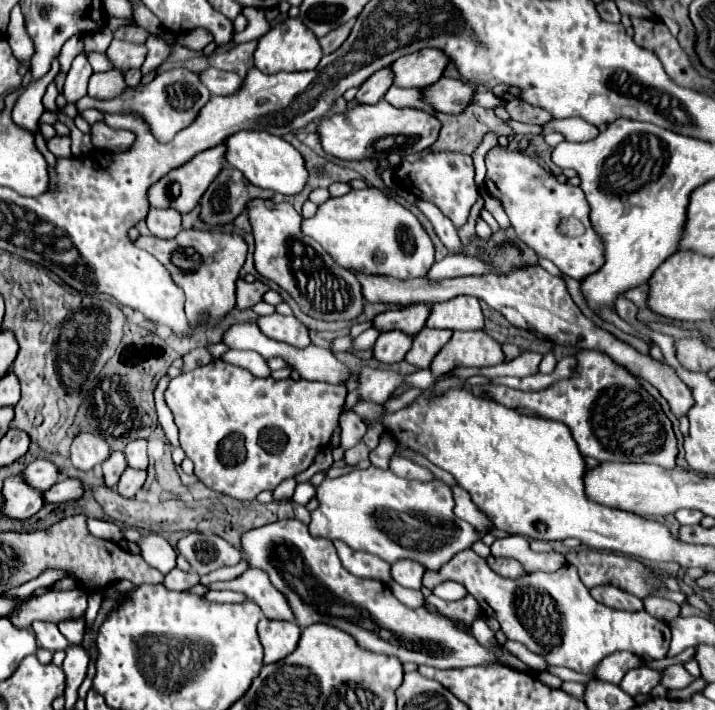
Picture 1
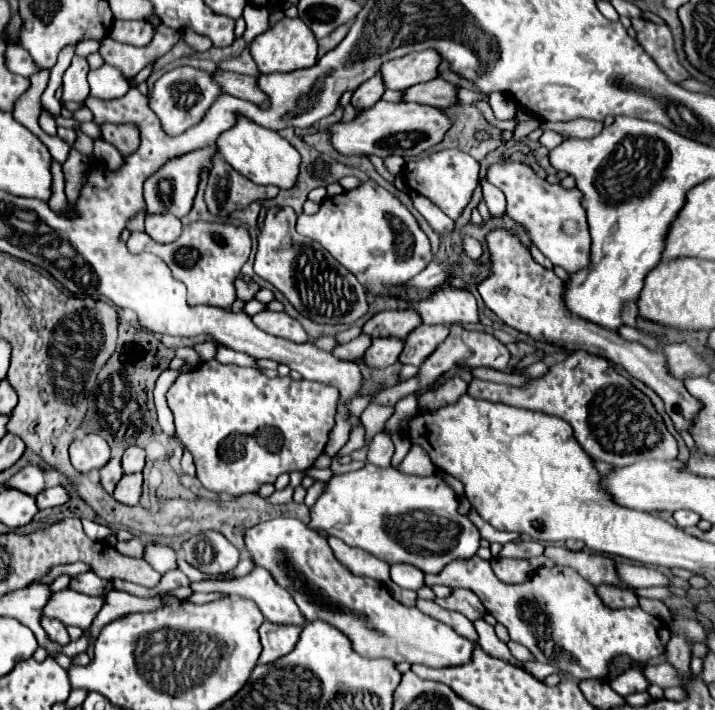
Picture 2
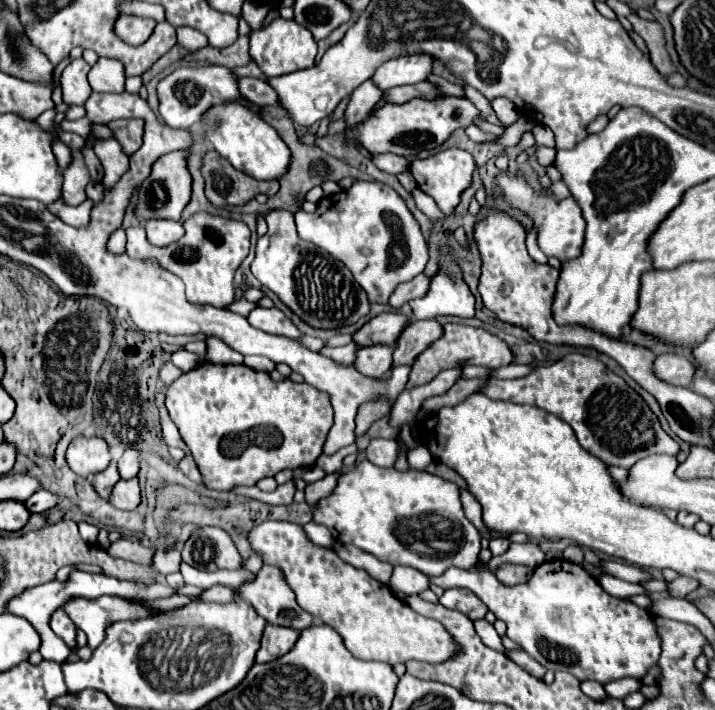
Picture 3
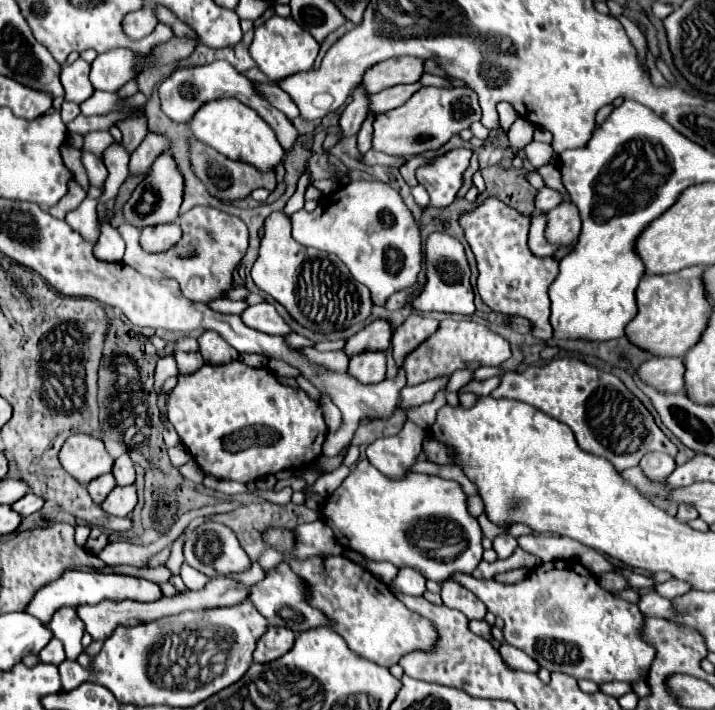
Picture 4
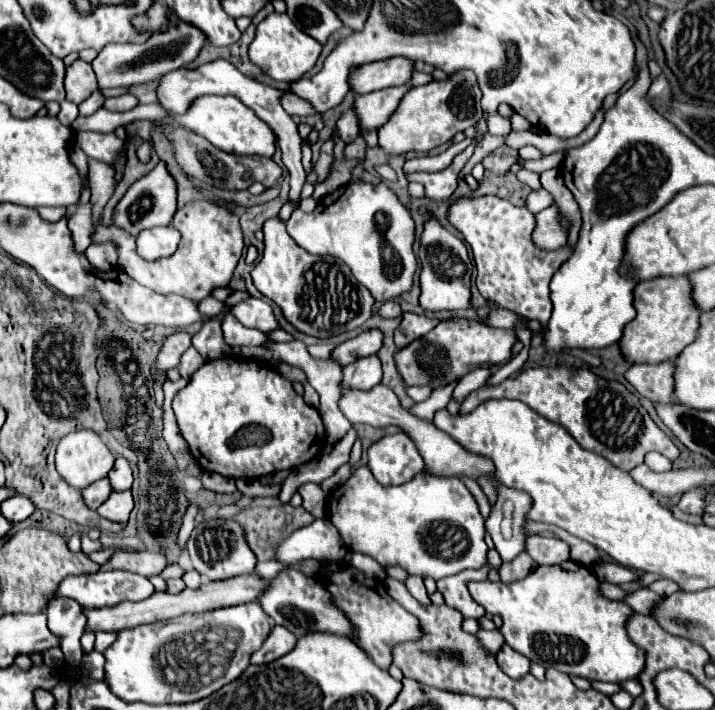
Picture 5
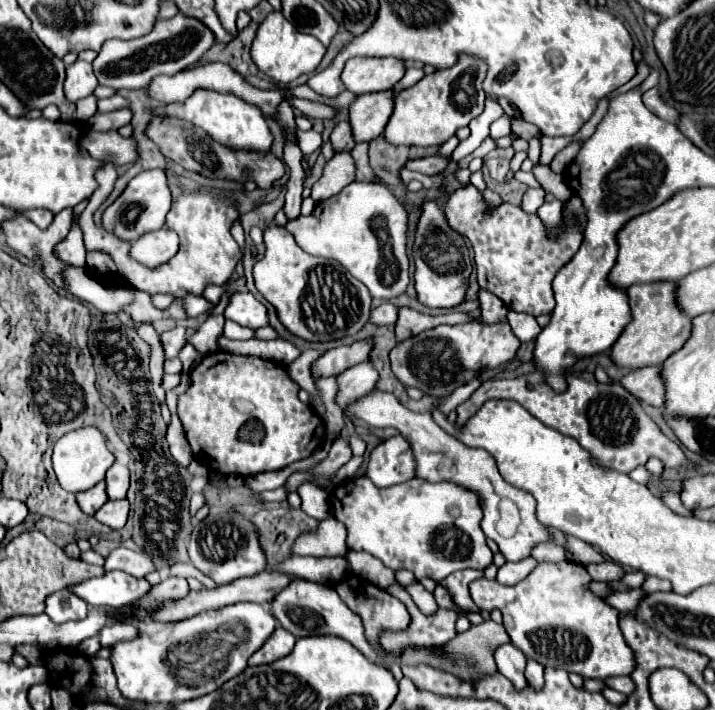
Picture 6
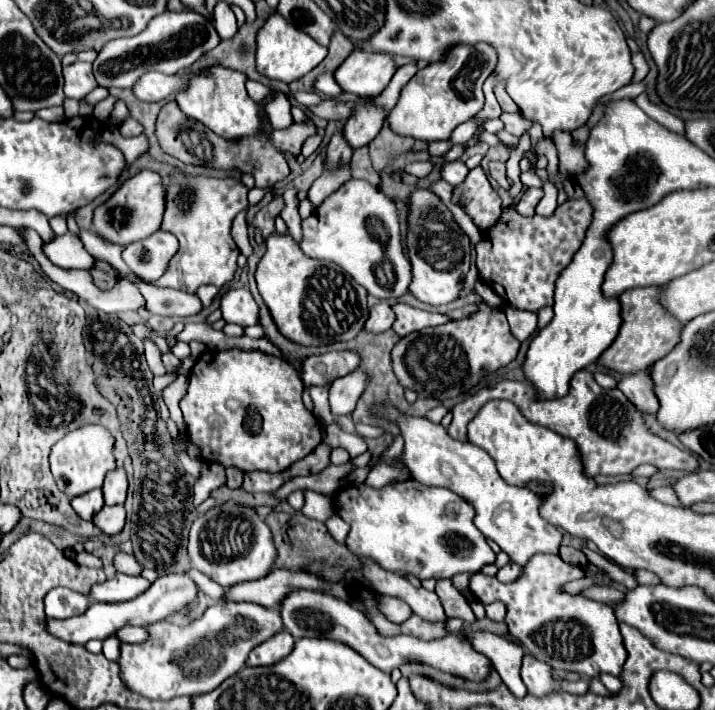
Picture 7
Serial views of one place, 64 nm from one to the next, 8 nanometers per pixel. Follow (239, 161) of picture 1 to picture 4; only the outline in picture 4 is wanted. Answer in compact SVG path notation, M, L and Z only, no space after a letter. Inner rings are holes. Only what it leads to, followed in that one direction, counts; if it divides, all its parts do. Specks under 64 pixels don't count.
M220 98L220 100L210 100L202 104L186 124L198 140L212 146L220 154L232 160L254 164L264 172L276 168L276 164L284 158L284 150L280 148L272 128L264 120L260 120L260 116L252 108L248 108L236 98Z

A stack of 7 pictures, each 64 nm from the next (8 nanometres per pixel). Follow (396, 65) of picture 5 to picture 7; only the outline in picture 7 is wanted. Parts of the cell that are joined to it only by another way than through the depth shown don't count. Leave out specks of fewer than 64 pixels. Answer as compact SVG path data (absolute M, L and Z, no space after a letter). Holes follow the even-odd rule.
M352 52L336 70L334 80L344 92L356 96L378 96L396 72L390 56L378 52Z

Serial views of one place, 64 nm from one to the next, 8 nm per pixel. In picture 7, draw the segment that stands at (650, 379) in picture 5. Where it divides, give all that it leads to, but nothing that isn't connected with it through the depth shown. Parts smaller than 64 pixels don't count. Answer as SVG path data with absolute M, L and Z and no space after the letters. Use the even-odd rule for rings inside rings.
M648 370L628 374L618 382L620 392L636 406L640 414L654 414L656 412L656 396L652 396L652 380Z

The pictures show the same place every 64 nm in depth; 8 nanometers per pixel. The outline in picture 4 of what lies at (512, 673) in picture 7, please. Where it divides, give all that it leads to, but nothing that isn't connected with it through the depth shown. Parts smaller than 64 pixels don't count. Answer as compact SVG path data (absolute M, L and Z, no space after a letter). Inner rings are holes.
M506 644L506 664L508 664L508 668L522 670L522 672L536 672L536 668L538 668L538 664L530 656L512 648L510 644Z

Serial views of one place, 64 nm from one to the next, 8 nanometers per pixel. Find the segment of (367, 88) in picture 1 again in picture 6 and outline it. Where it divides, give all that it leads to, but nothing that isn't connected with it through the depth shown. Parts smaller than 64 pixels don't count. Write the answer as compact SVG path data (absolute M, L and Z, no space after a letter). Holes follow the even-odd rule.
M340 122L332 136L330 136L330 142L332 142L332 148L334 152L350 152L354 148L354 140L352 140L352 130L350 130L350 124L348 122Z

